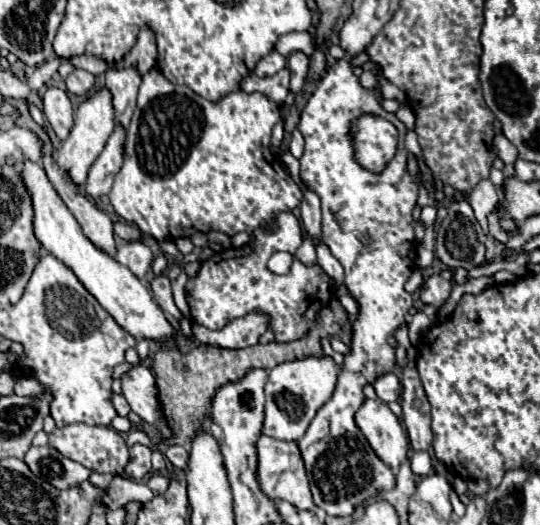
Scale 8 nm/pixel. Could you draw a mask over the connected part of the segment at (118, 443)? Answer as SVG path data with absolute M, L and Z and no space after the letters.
M69 424L63 428L57 428L55 432L49 434L49 444L57 448L63 456L83 464L85 468L99 472L99 474L125 474L127 466L127 450L129 446L125 444L125 438L117 432L111 430L109 426L87 426L87 424Z

